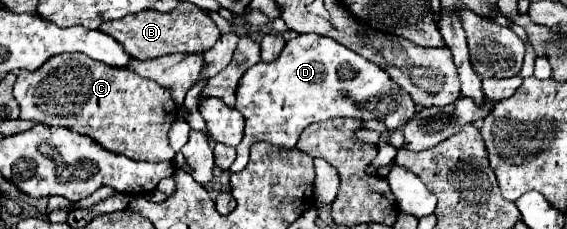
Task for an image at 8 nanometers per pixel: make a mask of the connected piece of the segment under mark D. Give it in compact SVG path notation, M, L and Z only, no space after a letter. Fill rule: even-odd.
M297 34L291 40L287 40L287 44L285 44L283 52L277 56L277 60L273 60L273 62L261 60L261 64L255 64L253 68L249 68L243 74L243 78L239 80L235 108L245 118L245 136L243 136L241 144L237 146L237 158L229 168L231 172L239 172L247 166L249 148L255 142L269 142L279 148L295 148L301 132L309 124L319 122L319 120L329 120L329 118L337 118L337 116L353 116L359 120L375 118L375 120L381 120L387 126L387 130L391 132L391 130L397 130L403 124L407 124L411 120L411 116L415 114L411 96L407 96L407 92L403 92L403 88L399 88L399 84L395 84L387 76L387 72L377 68L377 64L357 56L349 48L341 46L339 42L335 42L327 36L319 36L319 34Z

